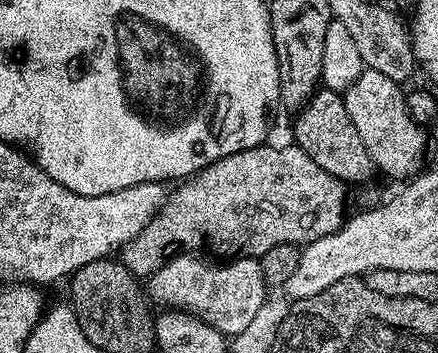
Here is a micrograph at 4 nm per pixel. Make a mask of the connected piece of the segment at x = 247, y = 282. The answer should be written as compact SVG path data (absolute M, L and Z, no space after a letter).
M193 253L176 255L154 275L148 276L148 298L154 304L157 302L161 309L188 311L226 337L238 335L253 320L259 305L263 305L267 298L267 284L260 262L253 257L237 257L212 267L197 258L201 257Z

